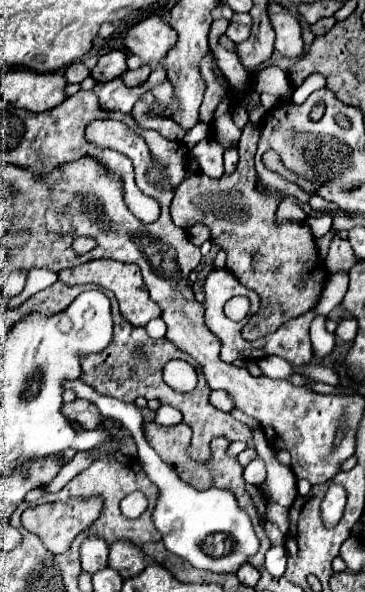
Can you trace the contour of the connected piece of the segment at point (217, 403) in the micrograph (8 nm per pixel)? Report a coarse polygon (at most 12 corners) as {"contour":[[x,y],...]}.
{"contour":[[212,392],[210,404],[222,412],[232,412],[234,402],[226,392]]}

